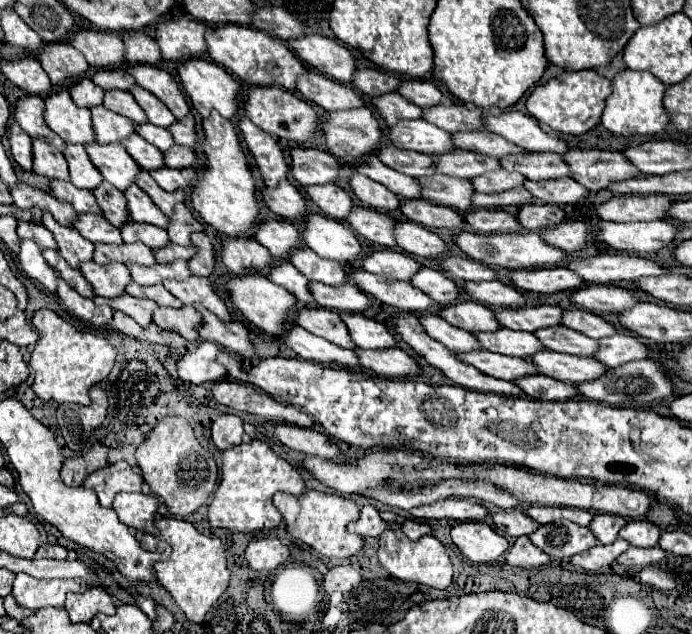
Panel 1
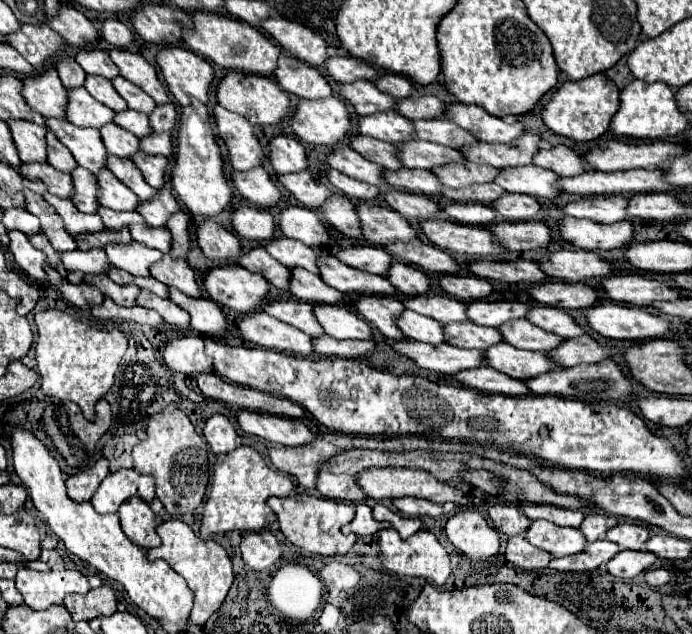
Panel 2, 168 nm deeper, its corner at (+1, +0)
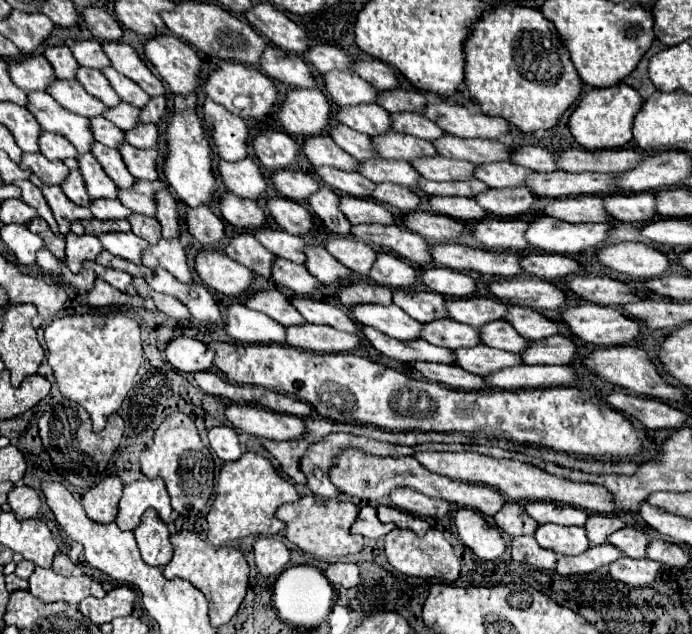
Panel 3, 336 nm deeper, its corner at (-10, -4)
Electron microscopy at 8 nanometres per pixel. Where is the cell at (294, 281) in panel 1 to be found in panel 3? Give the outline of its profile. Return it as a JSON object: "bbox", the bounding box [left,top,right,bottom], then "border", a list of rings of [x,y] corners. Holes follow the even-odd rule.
{"bbox":[224,234,276,278],"border":[[[240,234],[236,236],[224,250],[232,260],[240,262],[242,266],[250,268],[254,274],[270,278],[272,272],[272,262],[276,260],[276,256],[272,256],[272,252],[268,252],[256,238],[254,234]]]}

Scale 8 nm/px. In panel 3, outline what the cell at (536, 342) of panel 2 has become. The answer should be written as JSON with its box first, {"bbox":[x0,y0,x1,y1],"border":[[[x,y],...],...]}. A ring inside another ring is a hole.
{"bbox":[478,320,532,354],"border":[[[506,320],[490,322],[490,324],[482,326],[478,332],[480,332],[482,344],[488,344],[498,350],[522,354],[524,348],[532,346],[532,340],[524,340],[524,336],[520,336]]]}

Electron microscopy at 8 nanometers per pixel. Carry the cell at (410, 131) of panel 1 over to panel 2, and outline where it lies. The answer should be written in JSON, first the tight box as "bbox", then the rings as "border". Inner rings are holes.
{"bbox":[357,112,413,144],"border":[[[377,112],[369,116],[357,116],[357,130],[365,136],[373,136],[391,144],[413,140],[413,124],[399,112]]]}

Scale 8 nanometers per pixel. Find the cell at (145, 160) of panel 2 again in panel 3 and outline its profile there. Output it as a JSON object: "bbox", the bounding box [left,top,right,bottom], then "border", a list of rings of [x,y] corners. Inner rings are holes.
{"bbox":[120,144,158,180],"border":[[[130,144],[120,146],[120,154],[124,156],[126,168],[130,174],[138,180],[158,180],[158,170],[156,170],[156,160],[158,160],[158,150],[140,150]]]}

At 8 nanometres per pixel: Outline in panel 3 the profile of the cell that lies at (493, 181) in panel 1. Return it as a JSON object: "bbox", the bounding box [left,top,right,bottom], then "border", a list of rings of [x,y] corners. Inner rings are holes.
{"bbox":[412,156,476,182],"border":[[[432,156],[424,160],[414,160],[412,166],[426,178],[434,182],[458,182],[474,178],[476,164],[466,160],[448,160],[444,156]]]}

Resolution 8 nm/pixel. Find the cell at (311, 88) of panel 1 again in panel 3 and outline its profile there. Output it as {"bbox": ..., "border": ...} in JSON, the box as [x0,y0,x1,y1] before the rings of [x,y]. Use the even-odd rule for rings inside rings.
{"bbox":[262,46,318,88],"border":[[[268,46],[262,58],[262,70],[266,76],[280,80],[294,88],[318,88],[316,78],[310,72],[310,66],[304,62],[304,58],[284,52],[282,48]]]}

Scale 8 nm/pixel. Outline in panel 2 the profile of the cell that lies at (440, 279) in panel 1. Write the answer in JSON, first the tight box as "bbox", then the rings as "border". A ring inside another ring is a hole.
{"bbox":[383,258,429,296],"border":[[[397,258],[391,260],[387,272],[383,274],[395,288],[399,294],[403,296],[421,296],[421,294],[429,294],[429,278],[417,270],[415,266],[403,264]]]}

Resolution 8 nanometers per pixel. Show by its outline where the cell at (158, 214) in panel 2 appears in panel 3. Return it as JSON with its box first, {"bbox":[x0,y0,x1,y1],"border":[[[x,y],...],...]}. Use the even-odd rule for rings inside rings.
{"bbox":[118,180,166,218],"border":[[[138,180],[134,184],[134,188],[120,190],[118,200],[124,206],[128,206],[132,212],[138,212],[138,214],[154,218],[156,216],[156,192],[160,192],[164,188],[166,188],[166,184],[162,180],[154,180],[154,182]]]}

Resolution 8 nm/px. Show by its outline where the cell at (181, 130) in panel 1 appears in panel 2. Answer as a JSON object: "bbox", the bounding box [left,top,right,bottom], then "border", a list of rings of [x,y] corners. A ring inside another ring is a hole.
{"bbox":[149,104,175,132],"border":[[[157,104],[155,110],[149,114],[149,124],[157,132],[171,132],[175,126],[175,106],[173,104]]]}

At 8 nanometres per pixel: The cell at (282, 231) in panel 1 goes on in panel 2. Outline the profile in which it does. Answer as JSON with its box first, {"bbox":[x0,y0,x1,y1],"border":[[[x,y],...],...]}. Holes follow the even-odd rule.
{"bbox":[231,206,275,244],"border":[[[239,206],[233,210],[231,224],[233,224],[233,230],[241,238],[251,240],[251,242],[259,242],[259,244],[267,244],[275,234],[273,216],[271,216],[271,212],[267,212],[263,208]]]}

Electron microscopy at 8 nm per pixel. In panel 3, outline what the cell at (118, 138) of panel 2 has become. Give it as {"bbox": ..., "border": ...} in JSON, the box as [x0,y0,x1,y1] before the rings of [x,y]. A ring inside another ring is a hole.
{"bbox":[92,116,124,148],"border":[[[98,116],[96,120],[92,118],[92,132],[94,132],[94,138],[96,142],[102,142],[106,146],[112,146],[112,148],[118,148],[118,144],[124,144],[124,132],[120,128],[116,128],[112,122],[108,122],[104,116]]]}

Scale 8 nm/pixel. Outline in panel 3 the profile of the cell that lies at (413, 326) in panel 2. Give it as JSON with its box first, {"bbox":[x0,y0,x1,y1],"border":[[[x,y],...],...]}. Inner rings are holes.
{"bbox":[352,304,424,340],"border":[[[378,304],[356,306],[352,310],[352,316],[358,324],[372,326],[398,340],[418,340],[424,328],[424,324],[420,324],[418,320],[412,320],[396,304],[392,306],[378,306]]]}

